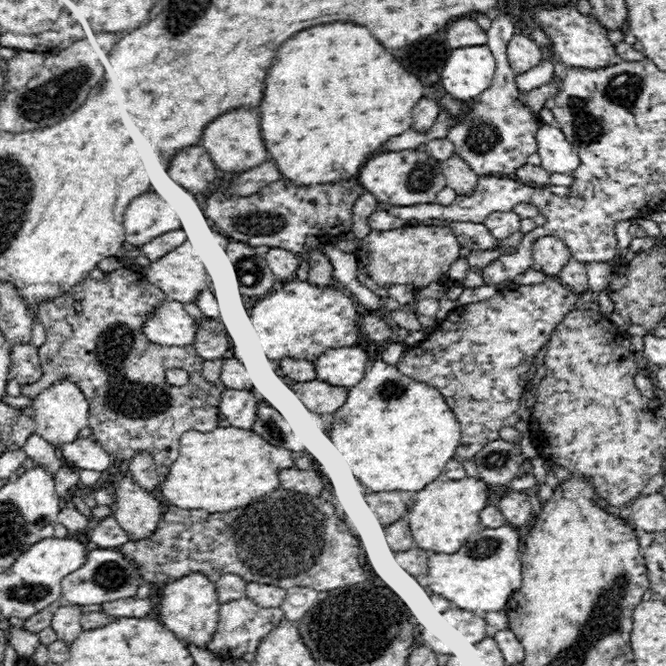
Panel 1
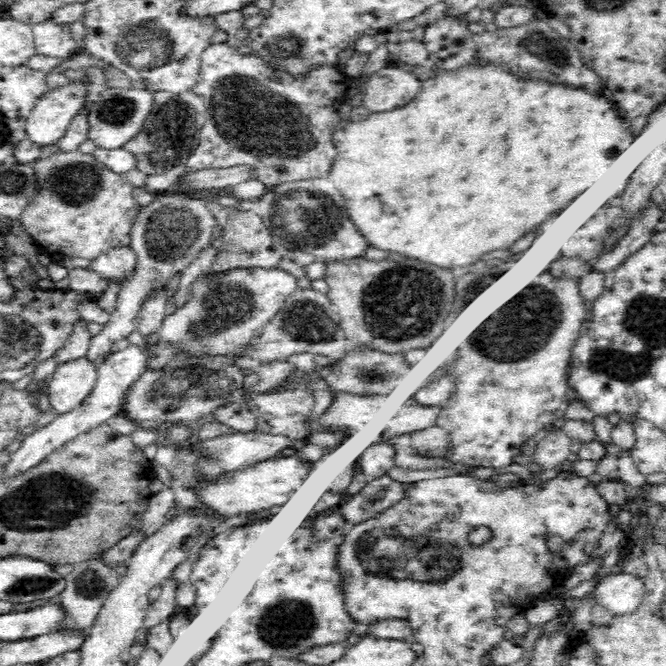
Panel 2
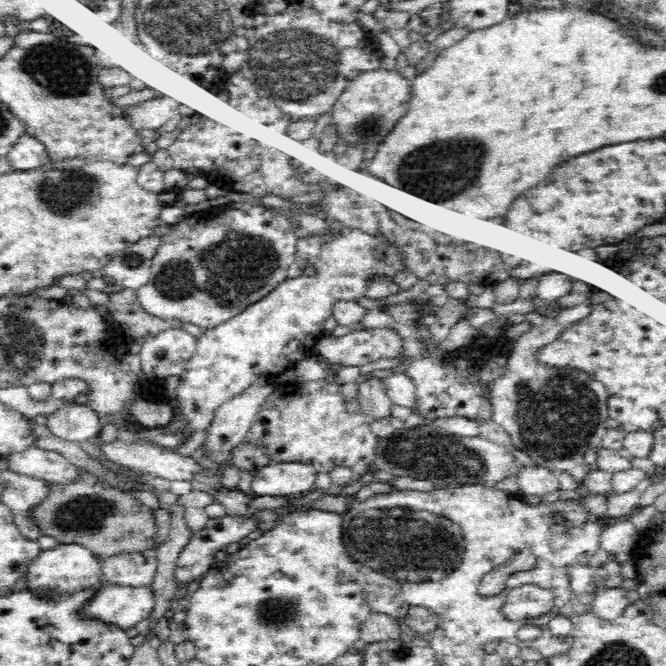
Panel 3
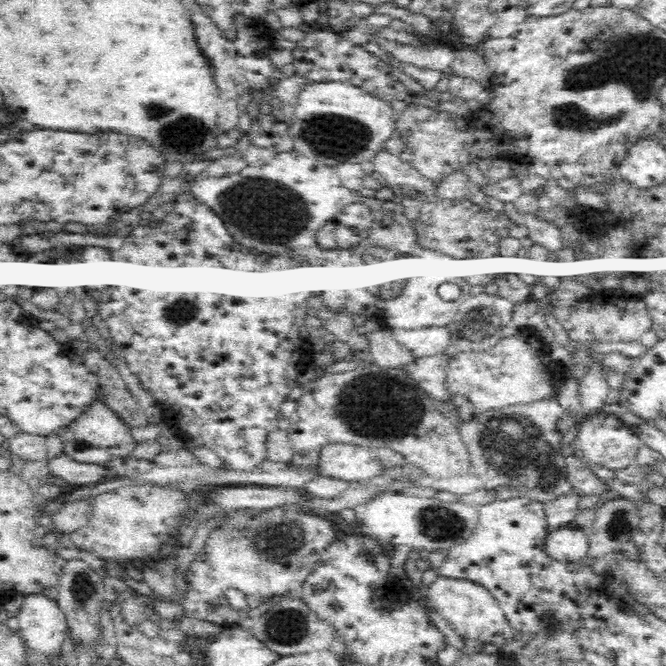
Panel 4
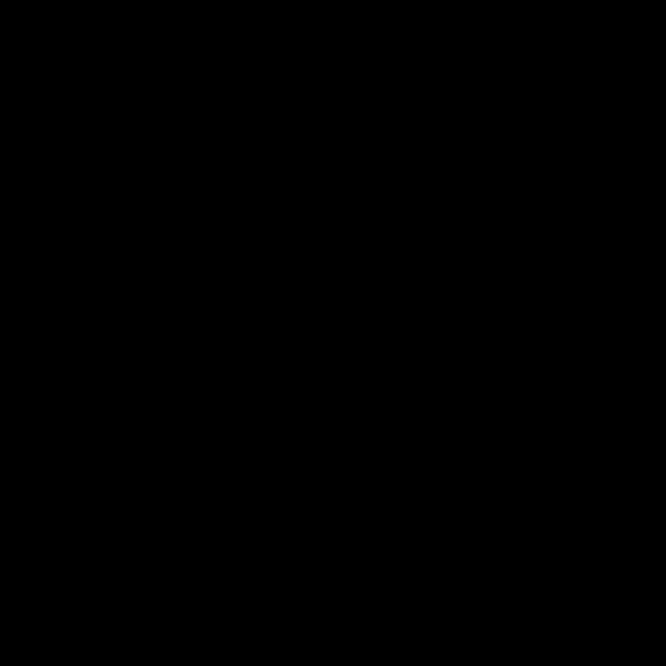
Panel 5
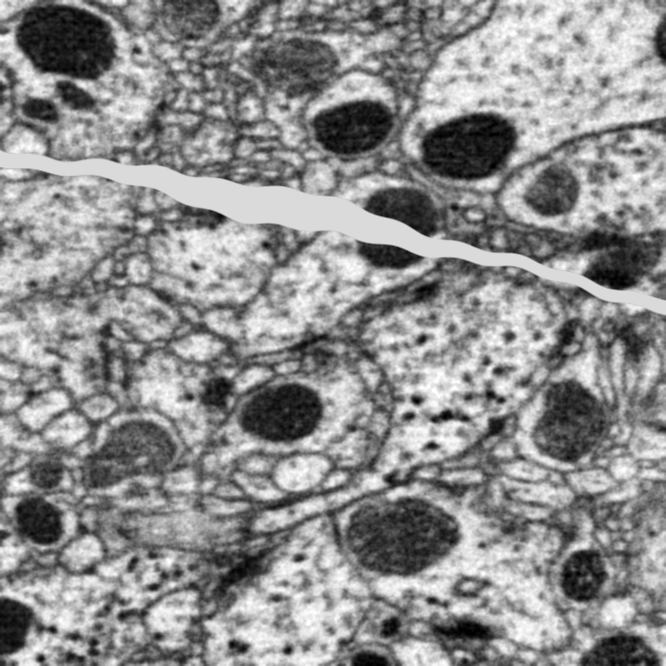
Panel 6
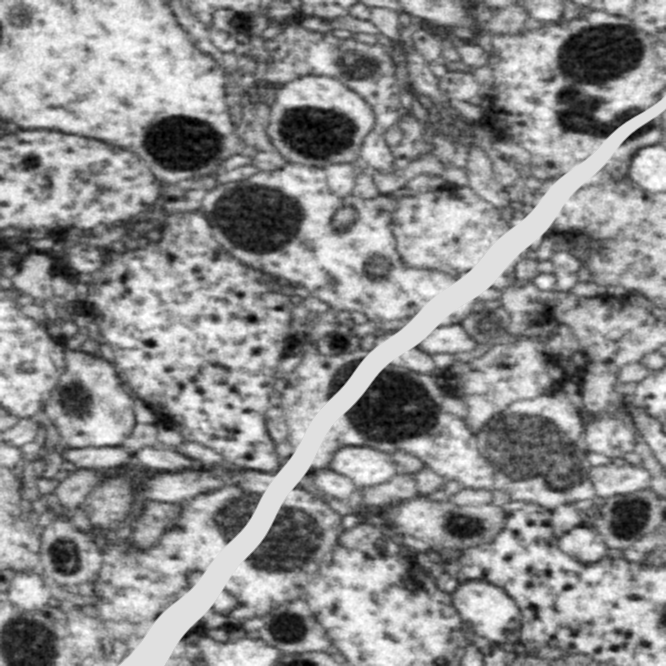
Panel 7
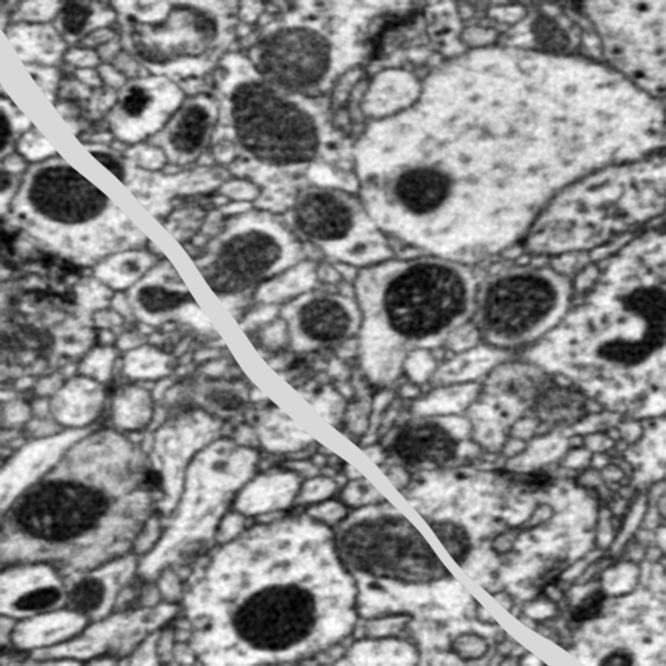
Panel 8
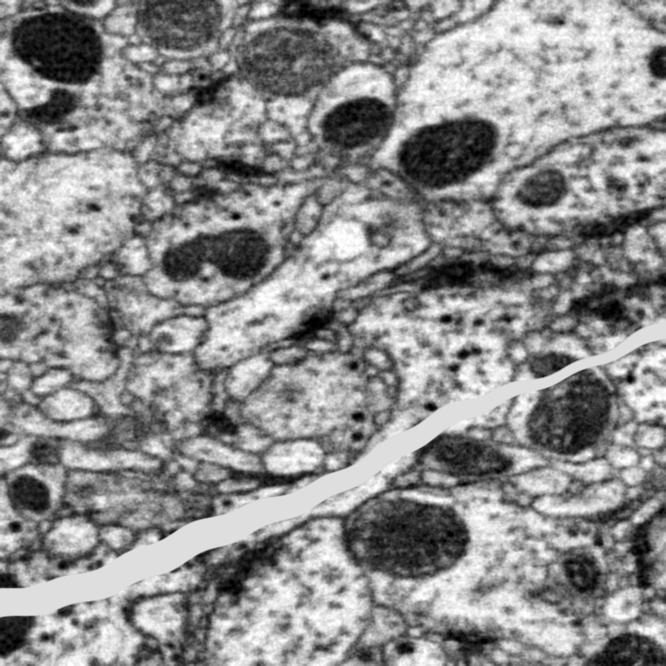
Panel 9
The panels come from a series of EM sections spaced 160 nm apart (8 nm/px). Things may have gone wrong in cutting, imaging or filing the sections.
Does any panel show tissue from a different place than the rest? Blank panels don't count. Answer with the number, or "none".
1

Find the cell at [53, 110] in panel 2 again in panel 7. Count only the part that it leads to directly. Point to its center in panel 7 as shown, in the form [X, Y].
[654, 169]

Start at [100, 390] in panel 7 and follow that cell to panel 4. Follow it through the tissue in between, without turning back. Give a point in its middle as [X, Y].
[98, 438]

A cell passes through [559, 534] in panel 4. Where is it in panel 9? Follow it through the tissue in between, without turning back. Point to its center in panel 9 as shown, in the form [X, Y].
[77, 537]

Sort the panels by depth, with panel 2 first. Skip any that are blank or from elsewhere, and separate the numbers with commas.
2, 8, 3, 9, 6, 7, 4

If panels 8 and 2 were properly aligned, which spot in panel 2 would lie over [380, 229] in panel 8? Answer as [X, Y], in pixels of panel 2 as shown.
[365, 228]

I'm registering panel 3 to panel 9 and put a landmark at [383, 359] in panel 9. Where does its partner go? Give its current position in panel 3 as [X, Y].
[382, 380]

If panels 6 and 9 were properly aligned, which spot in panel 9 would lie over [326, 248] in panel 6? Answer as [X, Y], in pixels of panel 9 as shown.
[327, 223]

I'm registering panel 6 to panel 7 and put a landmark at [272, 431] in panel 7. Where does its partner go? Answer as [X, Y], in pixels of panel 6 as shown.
[385, 443]

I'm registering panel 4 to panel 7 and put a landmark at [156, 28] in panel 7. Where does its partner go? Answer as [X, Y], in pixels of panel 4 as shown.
[161, 25]

